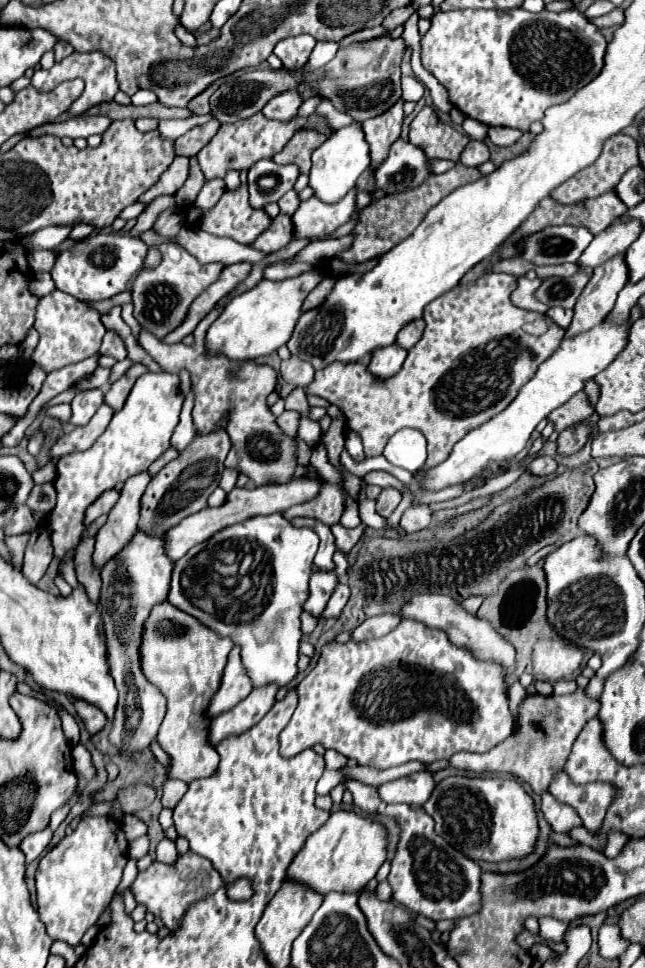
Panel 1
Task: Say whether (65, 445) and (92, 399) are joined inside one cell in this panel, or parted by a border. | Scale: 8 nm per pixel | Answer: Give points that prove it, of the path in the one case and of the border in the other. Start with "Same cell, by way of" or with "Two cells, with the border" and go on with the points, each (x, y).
Two cells, with the border (71, 428), (86, 426), (91, 421), (91, 418), (93, 418), (93, 416), (95, 415), (95, 412), (97, 412), (97, 410), (104, 403)

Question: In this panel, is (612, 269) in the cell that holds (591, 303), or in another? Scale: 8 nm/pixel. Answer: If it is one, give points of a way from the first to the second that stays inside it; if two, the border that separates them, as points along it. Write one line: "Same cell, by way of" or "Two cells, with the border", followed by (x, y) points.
Same cell, by way of (605, 289)

